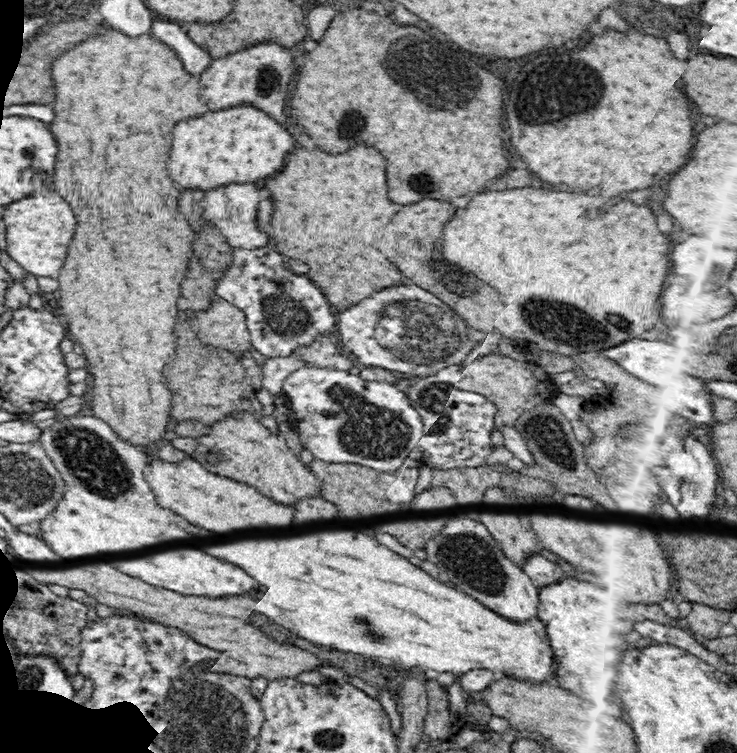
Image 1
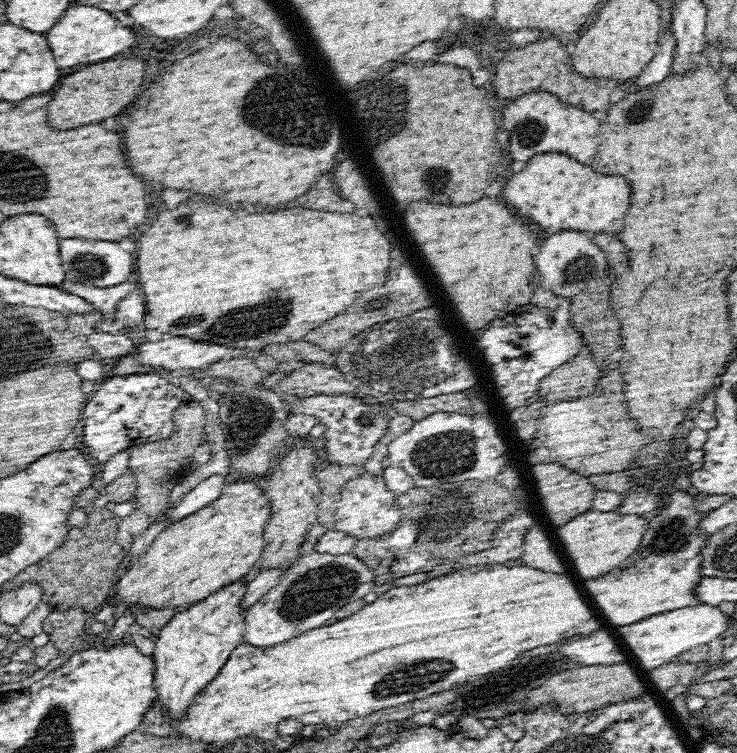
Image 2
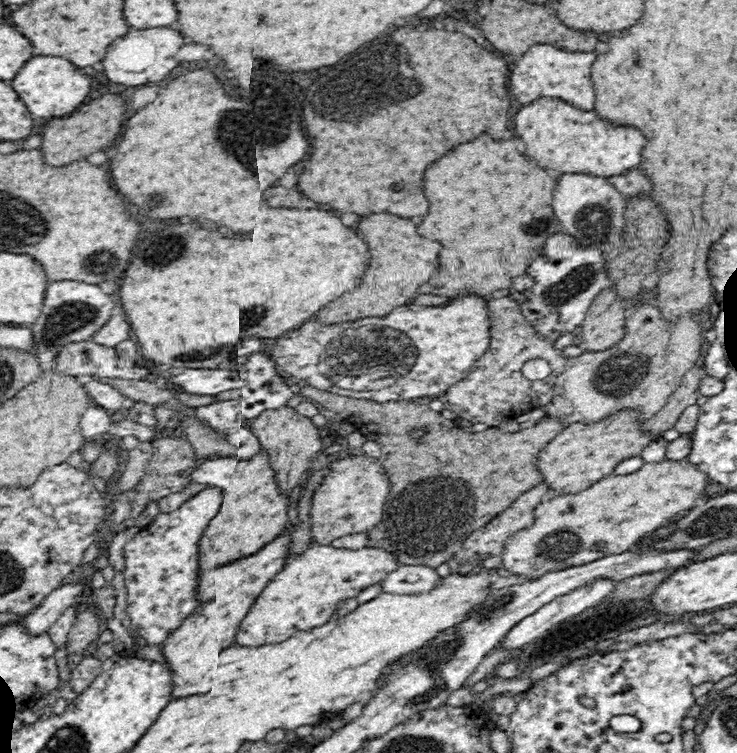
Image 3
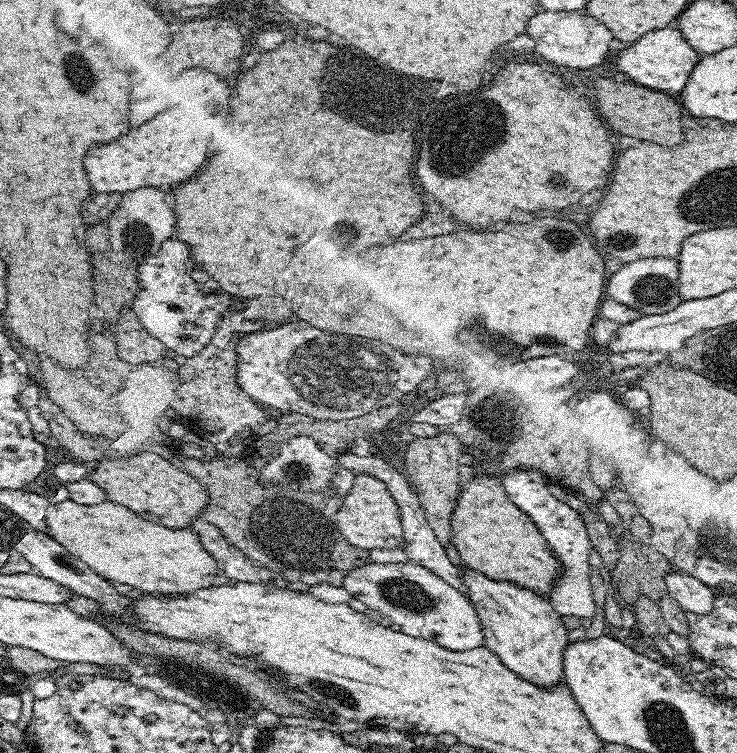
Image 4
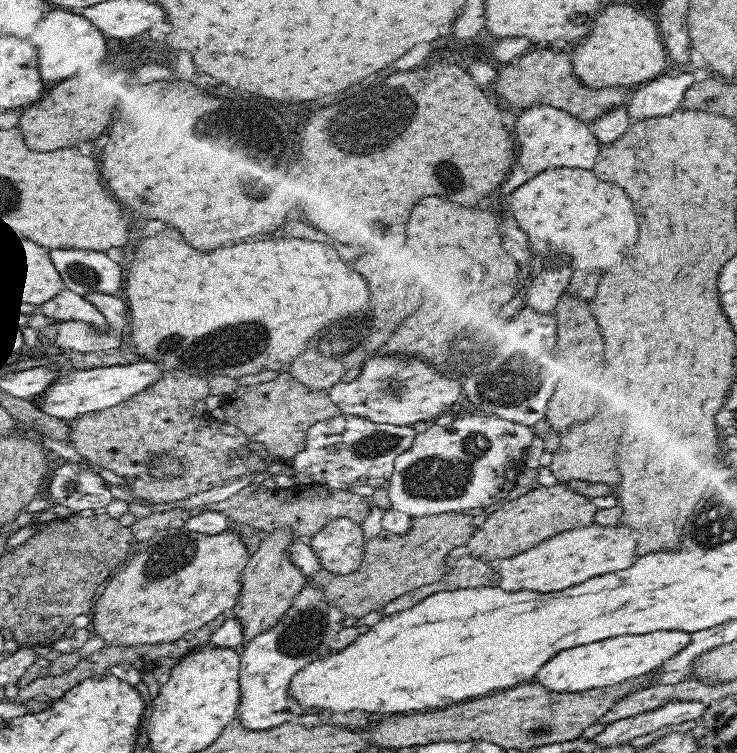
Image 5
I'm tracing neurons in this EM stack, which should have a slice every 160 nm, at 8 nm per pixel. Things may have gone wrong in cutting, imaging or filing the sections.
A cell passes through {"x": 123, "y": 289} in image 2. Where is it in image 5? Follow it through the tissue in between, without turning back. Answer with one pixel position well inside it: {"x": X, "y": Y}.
{"x": 70, "y": 306}

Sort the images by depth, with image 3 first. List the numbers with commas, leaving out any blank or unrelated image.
3, 4, 2, 1, 5

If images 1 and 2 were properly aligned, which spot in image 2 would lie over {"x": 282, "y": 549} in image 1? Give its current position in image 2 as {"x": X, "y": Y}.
{"x": 520, "y": 623}

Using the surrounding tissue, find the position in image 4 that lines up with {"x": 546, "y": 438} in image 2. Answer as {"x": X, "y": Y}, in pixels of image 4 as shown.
{"x": 150, "y": 431}

